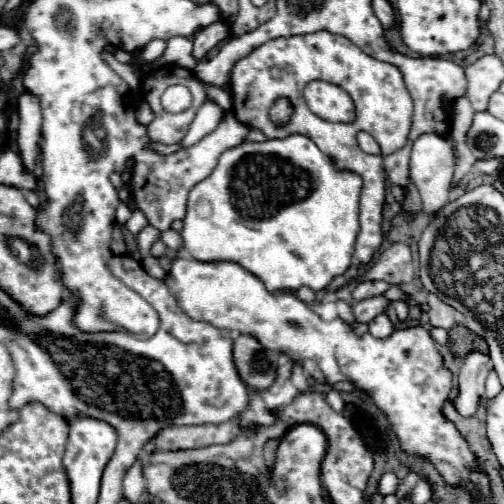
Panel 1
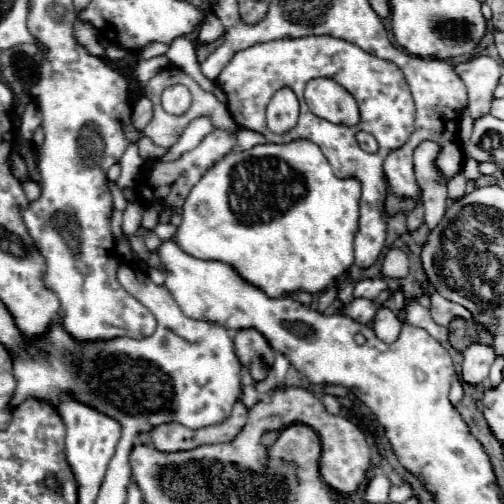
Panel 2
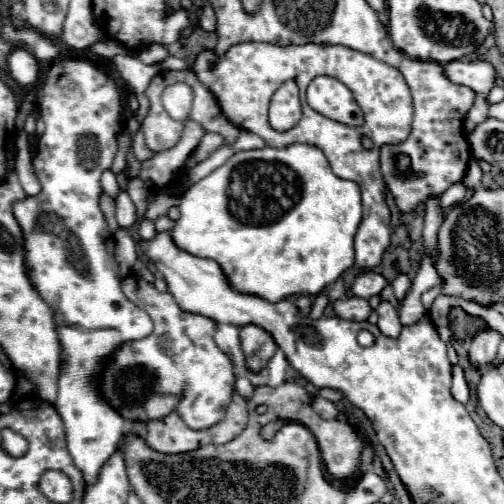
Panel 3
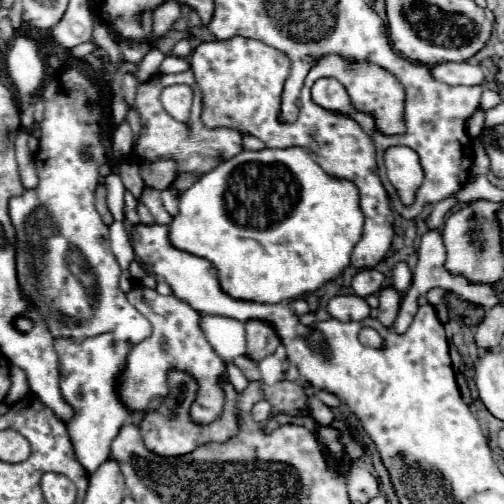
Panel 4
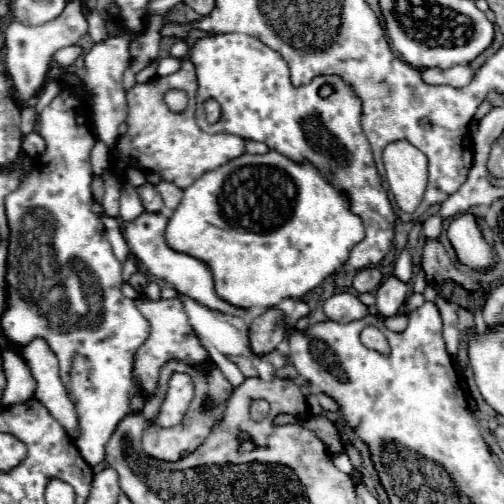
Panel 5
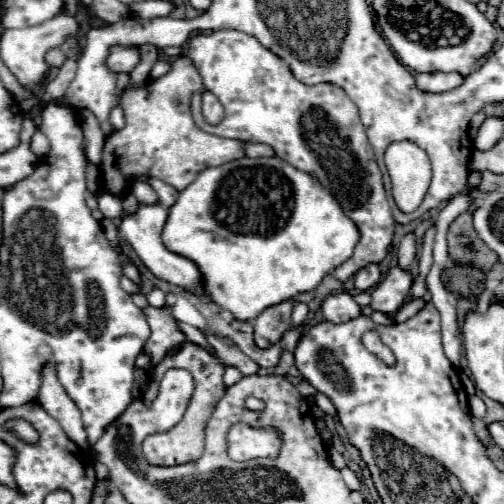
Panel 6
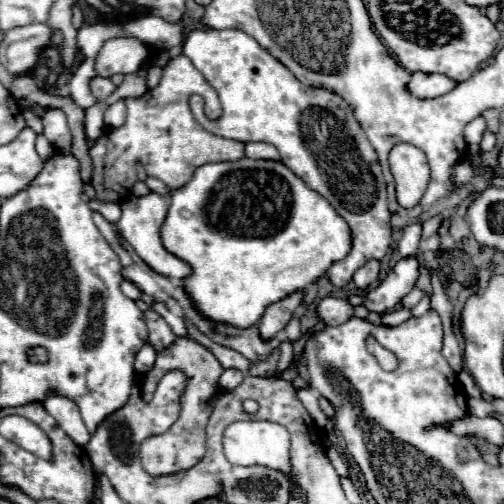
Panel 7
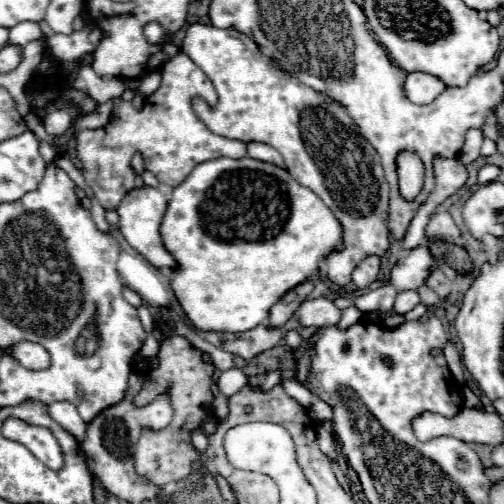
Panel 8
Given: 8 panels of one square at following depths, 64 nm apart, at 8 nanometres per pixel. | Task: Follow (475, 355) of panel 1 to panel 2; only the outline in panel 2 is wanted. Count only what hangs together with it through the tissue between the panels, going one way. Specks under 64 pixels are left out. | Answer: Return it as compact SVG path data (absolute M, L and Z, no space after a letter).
M472 344L464 352L464 362L462 362L462 382L470 386L484 386L490 366L494 362L494 350L490 346L482 344Z

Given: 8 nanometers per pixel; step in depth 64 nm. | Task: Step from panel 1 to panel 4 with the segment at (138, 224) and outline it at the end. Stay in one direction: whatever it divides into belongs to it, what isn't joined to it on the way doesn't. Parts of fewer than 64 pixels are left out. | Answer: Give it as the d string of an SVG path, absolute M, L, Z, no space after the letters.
M112 174L106 178L104 182L108 186L108 208L112 212L112 216L118 220L118 222L124 222L126 220L126 200L124 200L124 194L126 194L126 188L120 180L118 174Z

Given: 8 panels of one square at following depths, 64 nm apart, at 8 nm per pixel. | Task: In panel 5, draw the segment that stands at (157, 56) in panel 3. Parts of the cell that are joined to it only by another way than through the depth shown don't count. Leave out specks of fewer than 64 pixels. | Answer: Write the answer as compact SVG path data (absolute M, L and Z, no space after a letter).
M154 58L154 60L150 60L138 74L136 74L136 80L138 82L148 82L148 80L152 80L154 76L156 76L156 64L160 62L160 58Z

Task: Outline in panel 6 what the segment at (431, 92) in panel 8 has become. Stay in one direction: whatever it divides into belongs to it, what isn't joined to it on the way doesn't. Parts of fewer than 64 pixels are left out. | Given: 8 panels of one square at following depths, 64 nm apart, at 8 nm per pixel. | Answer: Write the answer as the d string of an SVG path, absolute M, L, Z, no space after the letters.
M426 72L416 74L416 84L420 90L426 92L442 92L448 88L456 88L464 82L464 76L460 72Z

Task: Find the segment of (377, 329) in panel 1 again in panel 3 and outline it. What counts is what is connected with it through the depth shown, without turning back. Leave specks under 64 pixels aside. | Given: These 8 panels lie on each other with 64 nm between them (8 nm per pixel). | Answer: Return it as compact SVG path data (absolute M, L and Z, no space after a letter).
M380 302L380 306L376 308L376 314L378 314L376 324L378 324L380 332L384 332L384 336L392 336L392 338L400 336L402 324L400 324L396 308L390 302Z

